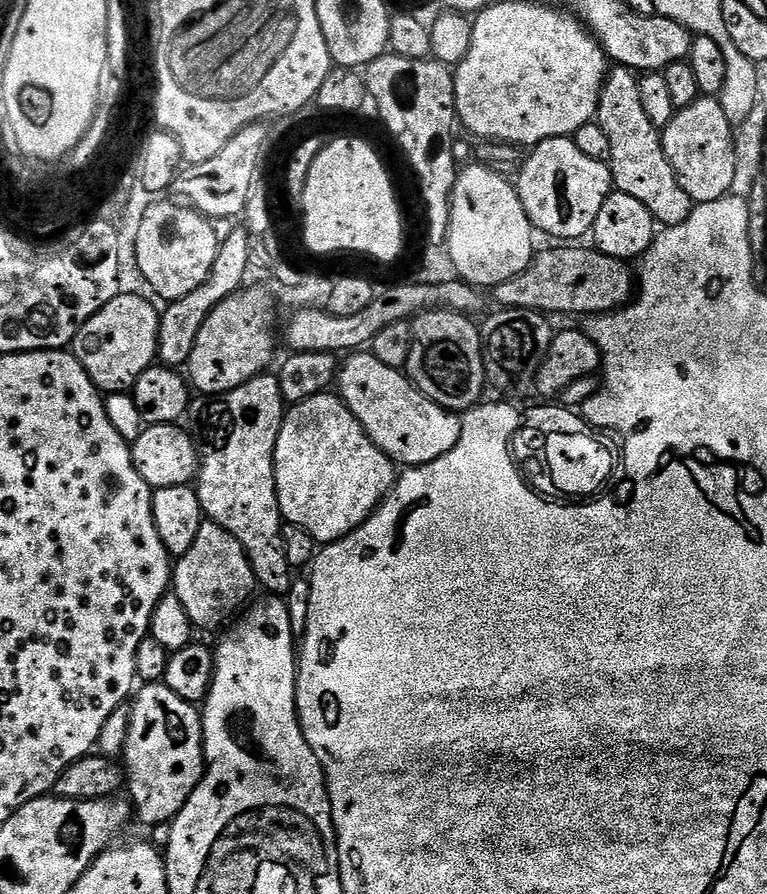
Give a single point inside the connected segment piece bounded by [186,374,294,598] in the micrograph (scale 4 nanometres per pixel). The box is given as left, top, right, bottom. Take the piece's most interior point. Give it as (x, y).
(236, 485)

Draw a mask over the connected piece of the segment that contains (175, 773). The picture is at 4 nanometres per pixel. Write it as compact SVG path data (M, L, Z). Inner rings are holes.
M162 682L143 685L131 706L130 734L122 757L126 792L132 795L131 807L142 823L167 825L204 779L204 722L197 705L178 698Z

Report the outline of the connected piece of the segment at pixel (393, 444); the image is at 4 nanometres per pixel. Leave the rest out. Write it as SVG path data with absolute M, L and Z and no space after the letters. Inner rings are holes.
M368 350L353 351L343 359L338 368L338 395L374 446L387 454L393 464L417 468L450 454L458 446L462 438L461 417L426 398L401 369L382 366Z

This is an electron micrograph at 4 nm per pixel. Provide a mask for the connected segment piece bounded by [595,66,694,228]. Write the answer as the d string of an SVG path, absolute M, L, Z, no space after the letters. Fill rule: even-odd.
M616 66L609 71L595 119L602 130L606 130L606 138L610 138L610 158L607 163L612 169L615 191L630 194L630 198L638 198L638 202L650 210L657 225L673 228L686 222L692 213L694 201L690 194L686 194L686 190L682 190L674 174L674 166L670 166L666 158L661 129L650 122L642 106L640 81L631 68Z

